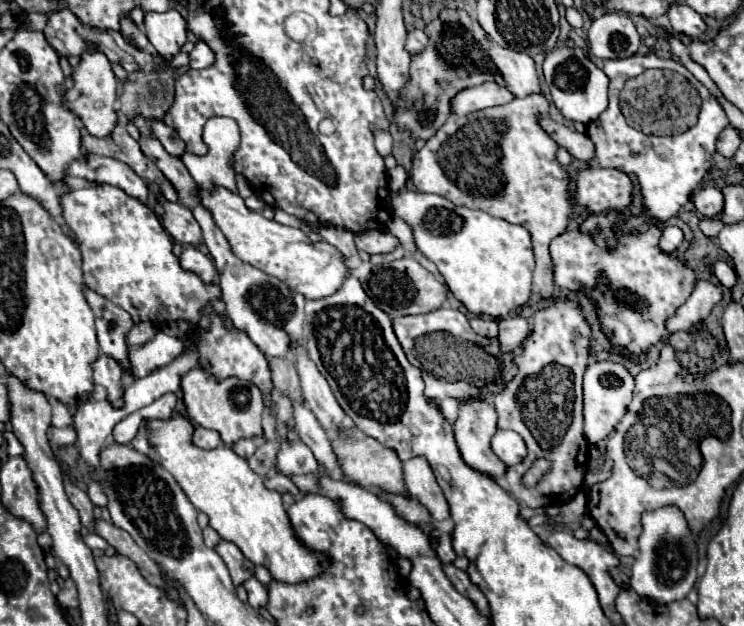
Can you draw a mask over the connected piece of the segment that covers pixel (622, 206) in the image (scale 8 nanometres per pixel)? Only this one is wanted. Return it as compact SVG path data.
M582 168L576 172L574 200L590 214L626 214L634 200L632 180L614 168Z

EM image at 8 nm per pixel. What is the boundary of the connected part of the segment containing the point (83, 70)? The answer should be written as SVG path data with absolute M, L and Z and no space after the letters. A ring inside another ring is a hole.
M86 42L86 48L80 54L80 62L72 72L72 80L74 86L68 88L62 96L62 106L68 108L70 112L74 112L84 128L98 138L104 138L112 132L112 128L116 126L116 112L114 112L114 102L116 102L116 90L118 90L118 80L112 72L112 64L108 62L106 54L102 50L98 50L98 46L94 42Z

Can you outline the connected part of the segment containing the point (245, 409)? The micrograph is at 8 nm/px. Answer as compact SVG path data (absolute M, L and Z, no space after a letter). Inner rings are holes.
M194 368L182 378L182 390L184 390L186 414L190 416L190 420L194 420L204 428L216 430L226 446L232 446L244 438L262 436L264 404L262 404L262 394L256 386L240 382L238 378L226 378L224 382L216 382L202 368Z

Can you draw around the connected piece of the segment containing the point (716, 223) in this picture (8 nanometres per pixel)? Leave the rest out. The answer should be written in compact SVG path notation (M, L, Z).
M702 218L702 220L700 220L700 230L702 230L706 236L710 236L710 238L716 238L722 226L724 226L724 222L722 222L720 218Z

